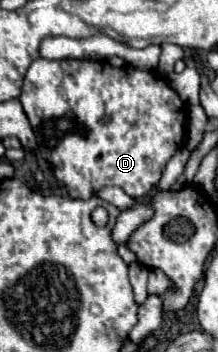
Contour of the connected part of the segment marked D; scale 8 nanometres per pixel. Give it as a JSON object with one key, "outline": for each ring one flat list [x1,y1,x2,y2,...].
{"outline":[[40,57,32,61,26,71,20,103,38,139,36,155,44,157,56,167,56,179,62,181,70,189,70,195,76,199,88,199,96,193,96,189,106,185,122,187,134,199,144,197,160,181,164,165,172,153,184,145,186,105,156,71,150,75,148,71,136,69,132,65,116,69,106,61,54,61]]}

